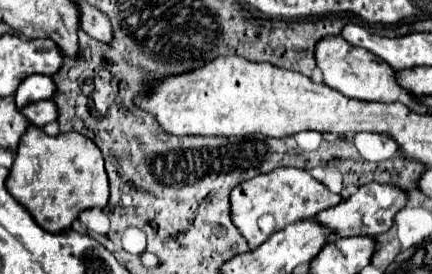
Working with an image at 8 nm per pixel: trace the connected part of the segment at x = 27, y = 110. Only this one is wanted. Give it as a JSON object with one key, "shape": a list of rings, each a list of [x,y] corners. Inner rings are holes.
{"shape":[[[52,99],[30,103],[30,105],[26,105],[22,109],[22,113],[28,117],[30,123],[34,123],[38,127],[44,127],[44,125],[58,119],[58,107],[56,107],[56,103]]]}

